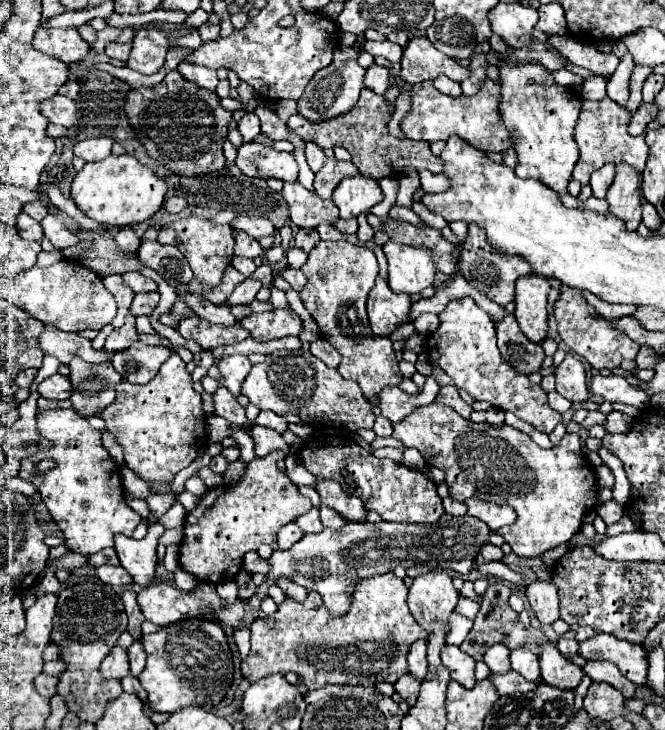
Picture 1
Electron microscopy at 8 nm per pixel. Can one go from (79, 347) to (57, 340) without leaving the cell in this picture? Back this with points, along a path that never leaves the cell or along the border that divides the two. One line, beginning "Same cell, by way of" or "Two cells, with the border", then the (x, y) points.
Same cell, by way of (68, 345)

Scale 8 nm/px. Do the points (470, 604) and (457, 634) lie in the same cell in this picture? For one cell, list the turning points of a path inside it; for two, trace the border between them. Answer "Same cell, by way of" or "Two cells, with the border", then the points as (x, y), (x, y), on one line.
Two cells, with the border (455, 610), (458, 613), (461, 613), (462, 615), (465, 615), (466, 617), (469, 617), (470, 619), (474, 620)

